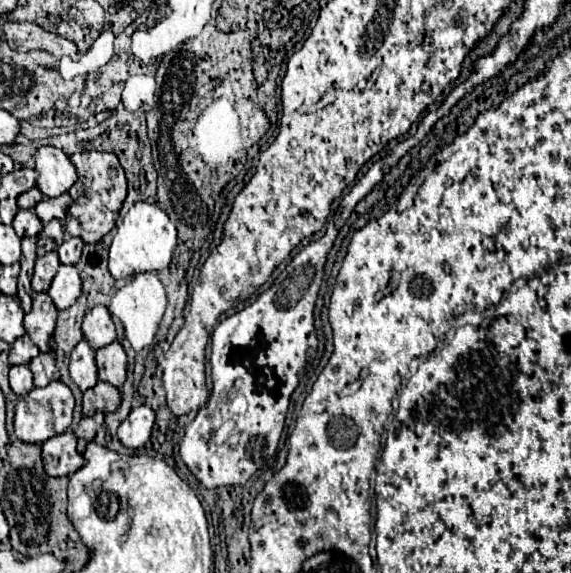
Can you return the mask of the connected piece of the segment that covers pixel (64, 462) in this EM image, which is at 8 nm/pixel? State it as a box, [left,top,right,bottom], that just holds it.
[43,431,85,477]

